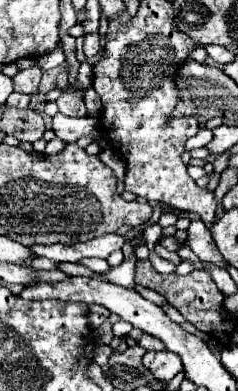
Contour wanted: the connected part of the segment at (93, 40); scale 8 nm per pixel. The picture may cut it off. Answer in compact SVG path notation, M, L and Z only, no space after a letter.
M97 32L85 36L83 52L85 52L85 58L91 58L91 56L95 56L95 54L99 52L99 34L97 34Z

